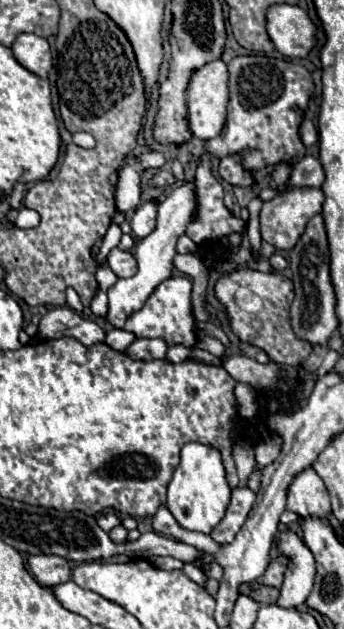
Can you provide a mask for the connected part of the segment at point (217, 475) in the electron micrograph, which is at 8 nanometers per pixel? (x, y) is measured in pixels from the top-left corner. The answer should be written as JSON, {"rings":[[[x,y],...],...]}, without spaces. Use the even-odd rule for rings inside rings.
{"rings":[[[186,443],[180,451],[180,463],[168,483],[168,509],[176,521],[190,531],[210,533],[230,503],[230,485],[226,479],[226,469],[222,465],[222,455],[214,447],[202,443]]]}

